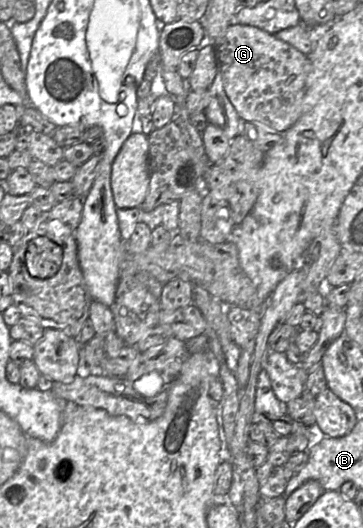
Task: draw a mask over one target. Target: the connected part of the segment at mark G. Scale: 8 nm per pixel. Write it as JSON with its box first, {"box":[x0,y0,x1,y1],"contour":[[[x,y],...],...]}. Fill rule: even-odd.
{"box":[213,23,310,133],"contour":[[[238,23],[230,24],[225,33],[213,41],[213,46],[225,93],[243,121],[261,123],[278,133],[295,124],[301,114],[310,72],[306,55],[273,34]]]}

